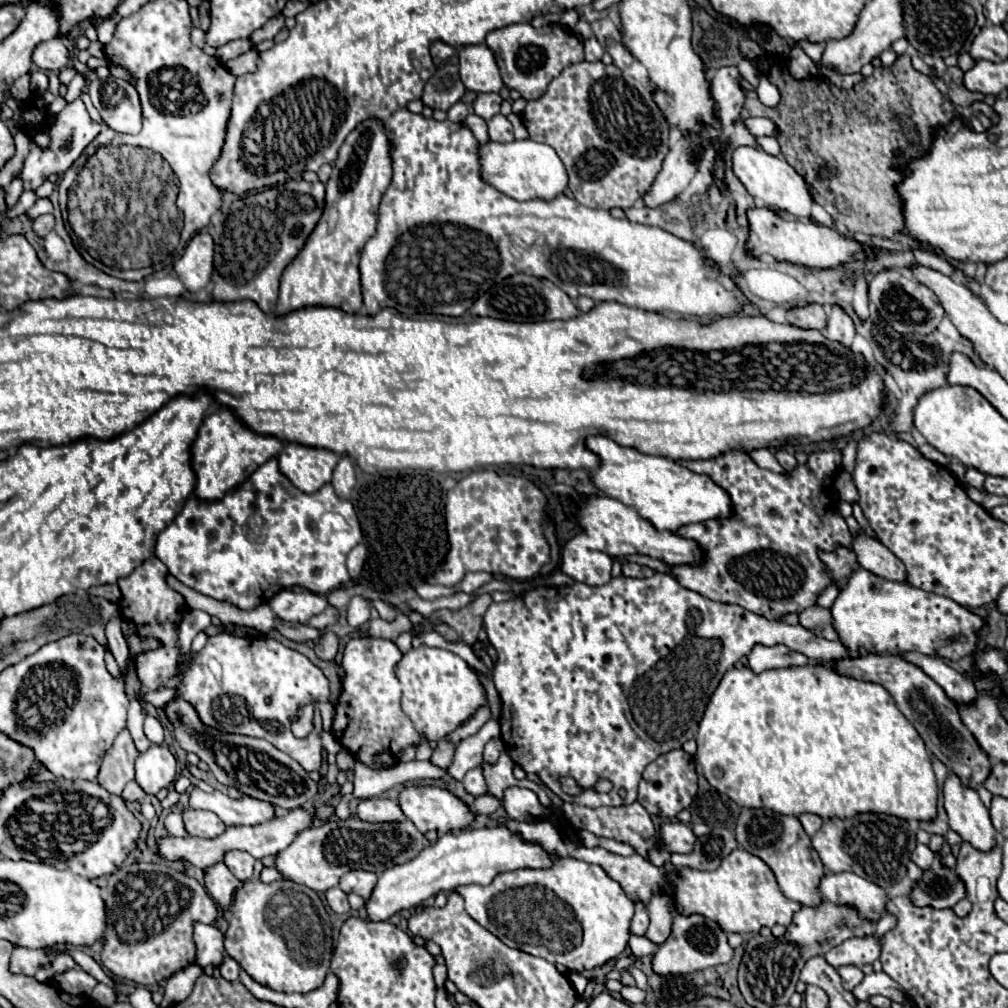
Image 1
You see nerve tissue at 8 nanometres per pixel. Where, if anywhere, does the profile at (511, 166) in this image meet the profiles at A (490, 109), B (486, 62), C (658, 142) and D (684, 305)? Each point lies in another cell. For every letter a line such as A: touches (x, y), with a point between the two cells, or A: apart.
A: apart
B: apart
C: touches (557, 156)
D: touches (504, 192)

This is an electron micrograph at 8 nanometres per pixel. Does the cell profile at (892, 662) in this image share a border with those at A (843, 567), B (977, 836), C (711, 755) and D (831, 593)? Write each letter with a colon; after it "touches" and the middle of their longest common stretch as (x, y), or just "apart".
A: apart
B: touches (960, 780)
C: touches (893, 700)
D: apart

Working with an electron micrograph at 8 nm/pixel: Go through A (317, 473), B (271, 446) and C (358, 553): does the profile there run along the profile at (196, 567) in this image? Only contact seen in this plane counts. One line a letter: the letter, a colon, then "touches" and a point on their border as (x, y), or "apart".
A: touches (293, 484)
B: touches (235, 487)
C: touches (345, 561)

